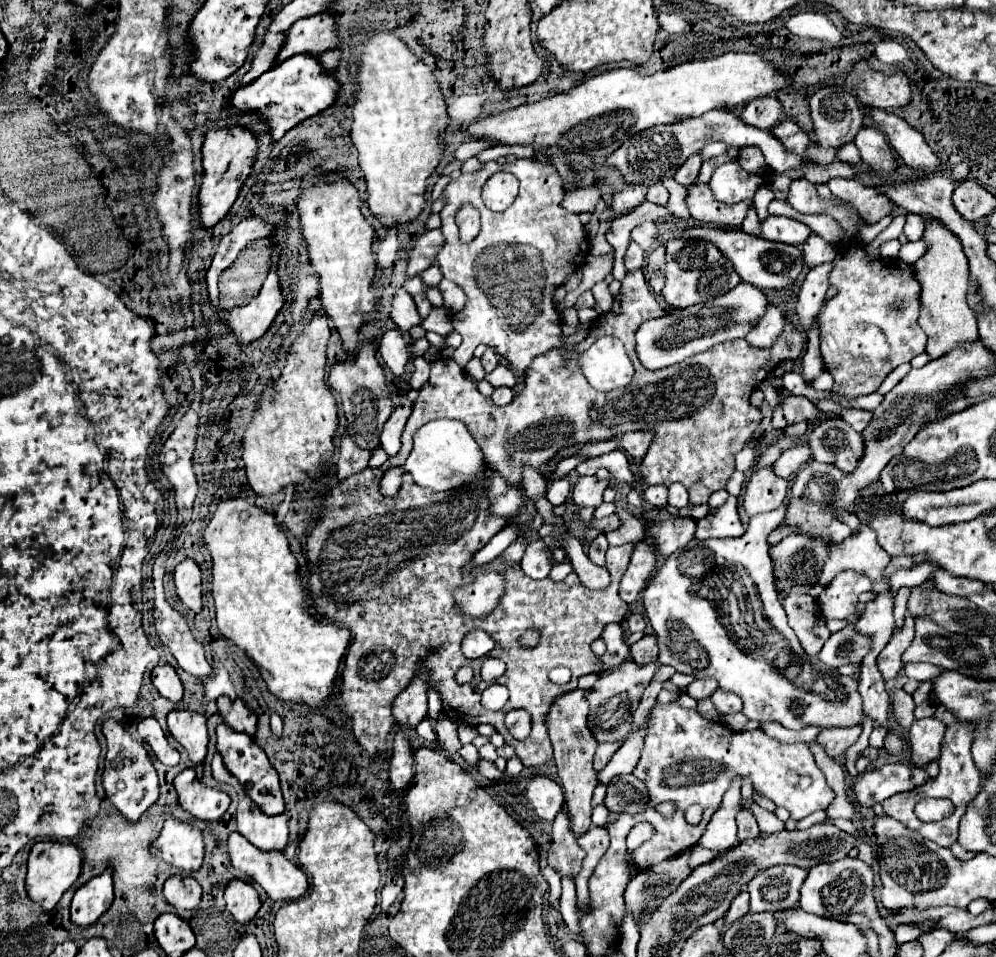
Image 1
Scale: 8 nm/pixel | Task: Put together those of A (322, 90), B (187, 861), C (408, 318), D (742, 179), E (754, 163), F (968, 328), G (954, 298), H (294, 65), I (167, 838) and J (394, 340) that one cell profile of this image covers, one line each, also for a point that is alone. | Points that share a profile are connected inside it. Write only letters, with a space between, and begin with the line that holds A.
A H
B I
C
D
E
F G
J

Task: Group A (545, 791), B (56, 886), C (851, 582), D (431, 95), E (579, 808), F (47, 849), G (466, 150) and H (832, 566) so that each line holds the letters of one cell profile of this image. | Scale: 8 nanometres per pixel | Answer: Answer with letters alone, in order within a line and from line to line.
A
B F
C
D
E
G
H

